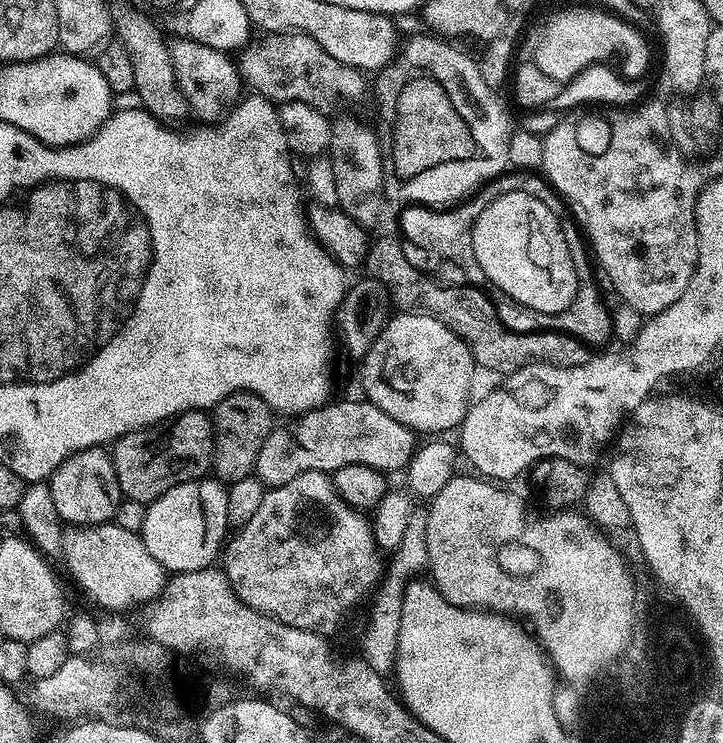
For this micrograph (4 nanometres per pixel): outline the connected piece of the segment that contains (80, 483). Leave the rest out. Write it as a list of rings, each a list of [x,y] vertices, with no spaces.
[[[97,446],[76,452],[50,477],[50,493],[54,498],[63,523],[68,526],[106,524],[116,519],[116,511],[122,499],[118,486],[118,474],[114,474],[112,457],[103,447]]]

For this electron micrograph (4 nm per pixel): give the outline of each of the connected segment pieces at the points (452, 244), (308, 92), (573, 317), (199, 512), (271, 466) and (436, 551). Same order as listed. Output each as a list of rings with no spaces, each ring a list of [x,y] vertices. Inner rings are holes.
[[[490,180],[484,187],[476,189],[473,195],[455,206],[443,208],[414,204],[401,207],[404,208],[400,212],[400,228],[404,231],[405,236],[403,239],[409,245],[412,243],[414,247],[421,248],[424,252],[433,252],[434,255],[449,260],[454,267],[461,268],[465,278],[468,279],[465,281],[469,285],[483,285],[485,283],[484,271],[474,258],[472,231],[478,214],[482,214],[482,210],[486,210],[486,206],[490,206],[490,202],[494,202],[494,198],[499,196],[500,184],[495,184],[493,180]]]
[[[273,32],[259,37],[261,40],[257,44],[252,44],[241,56],[238,56],[238,67],[240,78],[245,85],[248,84],[253,93],[265,96],[273,102],[302,102],[314,110],[325,114],[339,113],[343,104],[352,104],[355,100],[360,100],[364,96],[364,91],[369,90],[370,84],[366,79],[365,73],[358,68],[351,68],[338,58],[330,58],[314,38],[310,38],[301,32]]]
[[[566,214],[560,216],[560,229],[566,238],[566,246],[570,246],[570,258],[574,261],[574,270],[578,274],[578,290],[574,302],[566,310],[562,310],[556,316],[541,316],[538,310],[530,310],[526,306],[522,306],[518,302],[511,300],[502,290],[498,290],[498,286],[488,284],[486,288],[486,296],[490,301],[491,307],[498,314],[498,318],[510,330],[515,332],[564,332],[567,336],[578,338],[582,343],[589,346],[595,344],[604,344],[607,340],[613,339],[612,335],[612,312],[610,308],[604,305],[604,300],[600,297],[600,288],[596,285],[596,280],[592,277],[592,268],[594,272],[594,264],[590,259],[590,248],[586,243],[585,237],[582,235],[582,229],[575,215]]]
[[[215,478],[179,484],[147,505],[146,522],[138,535],[144,541],[146,550],[158,558],[165,573],[197,572],[211,568],[217,563],[230,532],[227,501],[227,487]]]
[[[367,398],[359,399],[333,399],[323,408],[302,412],[289,419],[281,428],[280,425],[273,427],[266,442],[262,442],[255,475],[268,488],[277,488],[303,472],[331,474],[351,464],[385,474],[404,470],[418,447],[417,433],[390,418],[390,414],[374,406]]]
[[[456,474],[452,480],[446,482],[446,486],[438,491],[438,494],[430,500],[426,511],[426,550],[428,551],[427,571],[430,575],[431,583],[442,594],[446,602],[450,602],[459,608],[469,610],[483,610],[487,613],[496,613],[498,610],[504,612],[528,612],[532,615],[532,620],[538,621],[540,636],[546,637],[548,647],[552,654],[556,655],[556,665],[564,668],[564,673],[587,674],[595,671],[604,664],[604,660],[611,660],[615,652],[620,652],[622,638],[628,636],[628,619],[634,614],[636,608],[636,595],[638,588],[632,585],[632,576],[628,573],[628,568],[624,565],[624,560],[612,549],[612,544],[607,540],[603,531],[597,530],[583,515],[575,516],[575,511],[553,511],[552,516],[544,516],[541,520],[528,520],[524,513],[524,504],[512,492],[507,492],[507,487],[493,482],[479,475],[461,476]]]

